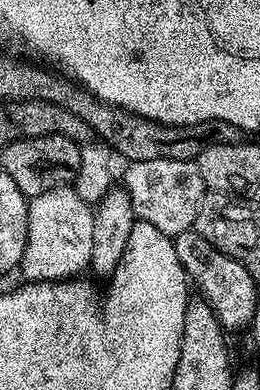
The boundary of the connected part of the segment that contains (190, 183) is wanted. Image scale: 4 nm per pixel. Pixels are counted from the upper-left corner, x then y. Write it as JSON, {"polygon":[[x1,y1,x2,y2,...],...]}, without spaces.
{"polygon":[[158,159,128,162,126,166,127,172,121,183,138,222,153,225,153,229,161,229,161,233,172,237,194,224,205,194,198,162,189,159]]}

